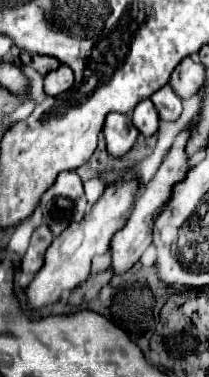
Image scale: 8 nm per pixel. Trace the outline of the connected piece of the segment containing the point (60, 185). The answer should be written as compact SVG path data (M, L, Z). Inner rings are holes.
M67 171L67 173L61 173L53 189L49 189L41 197L39 207L51 233L57 237L67 229L67 225L83 219L85 205L87 205L87 199L83 193L81 177L75 171Z

